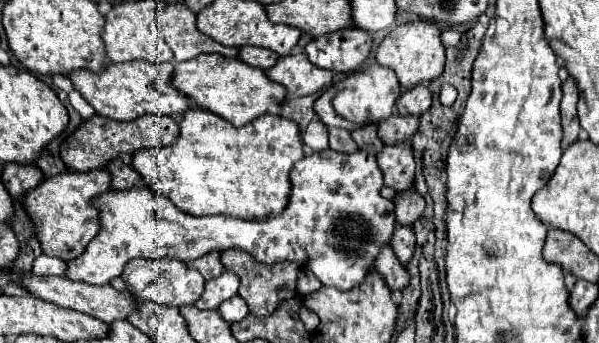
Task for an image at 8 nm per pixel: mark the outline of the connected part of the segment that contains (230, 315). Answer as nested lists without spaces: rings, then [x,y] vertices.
[[[233,296],[233,298],[229,298],[229,302],[221,302],[219,312],[227,324],[233,324],[233,322],[239,322],[241,318],[245,318],[249,314],[249,308],[245,306],[243,298]]]

